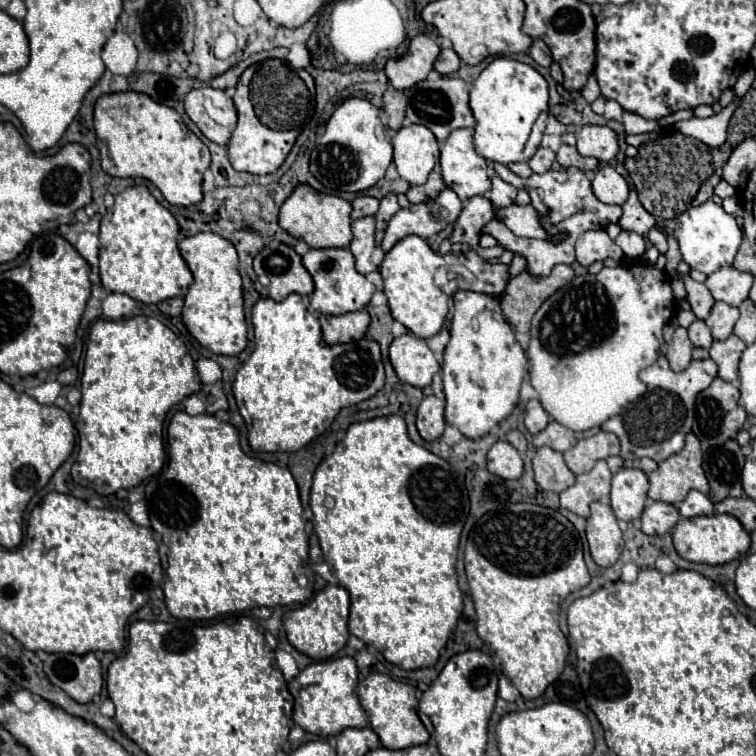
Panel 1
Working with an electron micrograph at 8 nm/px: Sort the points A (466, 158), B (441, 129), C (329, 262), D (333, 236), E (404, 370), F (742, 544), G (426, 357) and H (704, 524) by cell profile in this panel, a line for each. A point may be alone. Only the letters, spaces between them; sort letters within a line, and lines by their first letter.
A
B
C
D
E G
F H

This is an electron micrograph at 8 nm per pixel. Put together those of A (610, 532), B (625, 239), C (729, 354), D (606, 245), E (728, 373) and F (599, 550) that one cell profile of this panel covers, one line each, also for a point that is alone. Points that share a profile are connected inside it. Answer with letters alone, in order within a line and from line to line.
A F
B
C E
D

